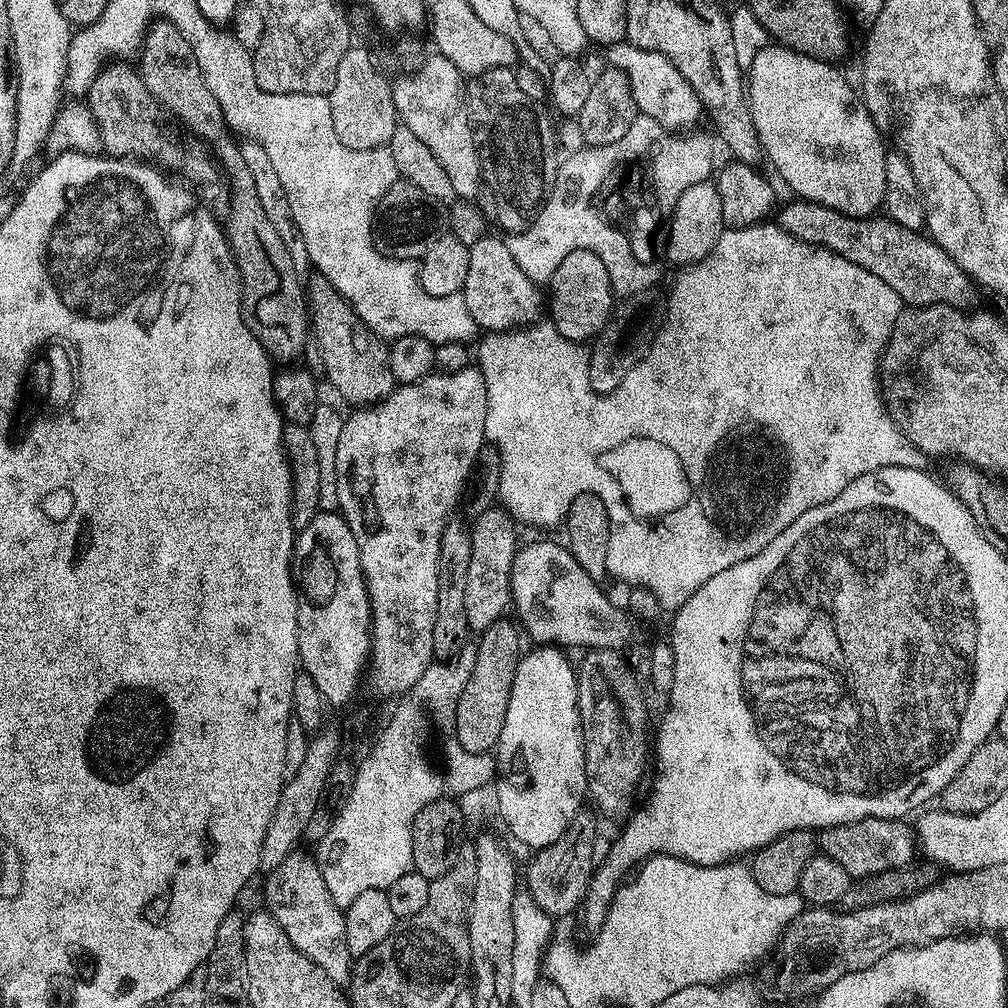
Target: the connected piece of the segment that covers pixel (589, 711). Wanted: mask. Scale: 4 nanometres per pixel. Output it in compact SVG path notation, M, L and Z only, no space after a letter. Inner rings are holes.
M594 648L578 660L576 689L578 714L584 731L587 795L596 799L605 817L624 818L633 811L632 799L644 776L644 763L650 760L648 704L640 680L614 649Z

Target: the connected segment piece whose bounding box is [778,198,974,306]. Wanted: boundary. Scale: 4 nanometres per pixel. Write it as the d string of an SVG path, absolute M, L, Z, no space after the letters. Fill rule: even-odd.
M803 198L783 205L779 212L778 223L781 228L800 240L829 248L858 266L870 270L872 274L882 278L882 282L886 282L886 286L890 286L890 290L894 290L894 294L898 294L905 305L960 306L965 303L964 295L974 287L968 273L935 240L924 234L919 236L914 229L907 228L907 223L892 219L887 214L847 216L838 210Z

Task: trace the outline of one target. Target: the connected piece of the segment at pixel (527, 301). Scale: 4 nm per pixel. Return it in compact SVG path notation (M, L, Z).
M486 234L478 242L469 245L470 265L462 295L471 317L483 331L507 331L513 327L527 325L539 316L539 287L526 278L525 272L514 260L507 241Z

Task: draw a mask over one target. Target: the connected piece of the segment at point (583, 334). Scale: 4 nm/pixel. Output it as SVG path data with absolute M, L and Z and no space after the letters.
M579 248L571 251L562 262L558 262L557 267L548 283L551 323L567 340L587 341L595 337L611 317L614 293L605 263L598 258L596 252Z

